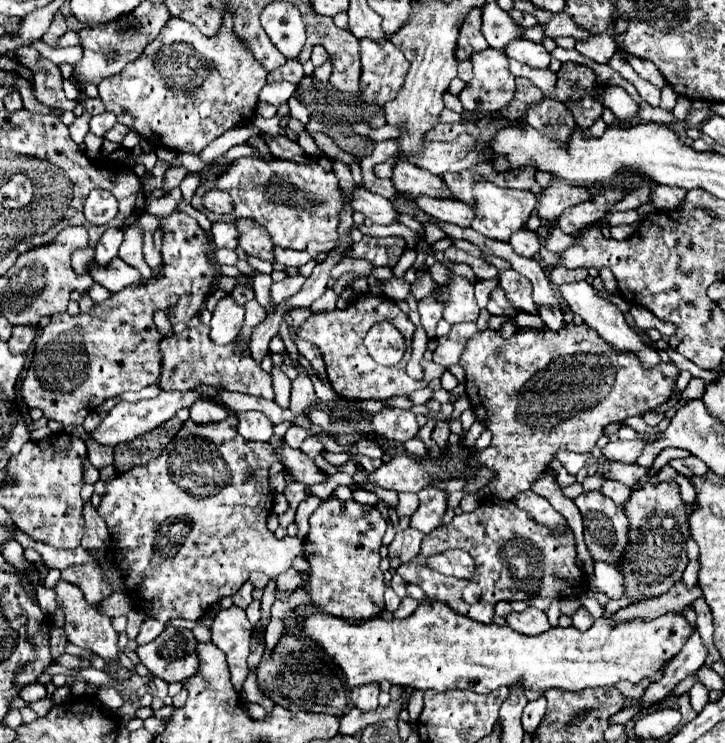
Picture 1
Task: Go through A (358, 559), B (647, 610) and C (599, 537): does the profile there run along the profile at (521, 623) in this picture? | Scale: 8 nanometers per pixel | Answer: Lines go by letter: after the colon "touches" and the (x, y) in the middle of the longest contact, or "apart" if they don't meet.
A: apart
B: apart
C: apart

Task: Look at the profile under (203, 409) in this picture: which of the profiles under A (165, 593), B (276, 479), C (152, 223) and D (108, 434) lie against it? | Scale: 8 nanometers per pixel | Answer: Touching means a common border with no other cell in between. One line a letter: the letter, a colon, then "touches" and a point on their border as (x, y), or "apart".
A: touches (209, 423)
B: apart
C: apart
D: touches (211, 401)

